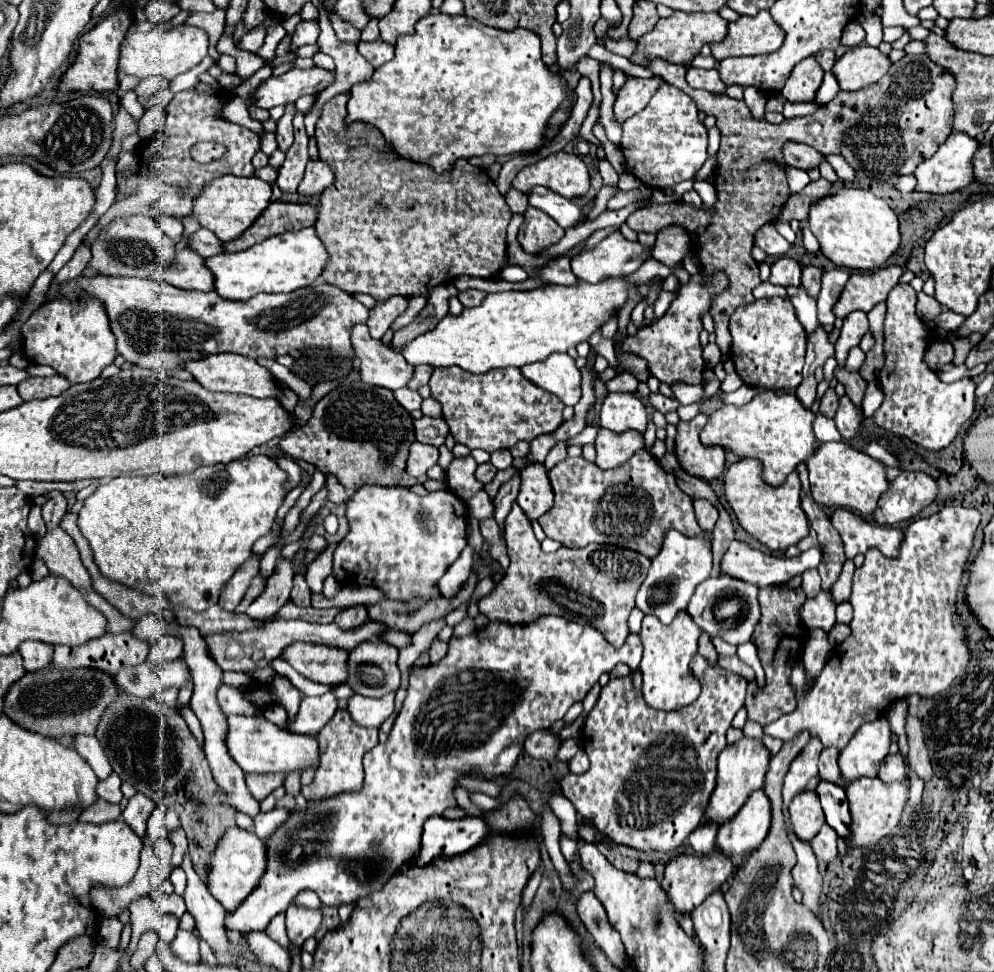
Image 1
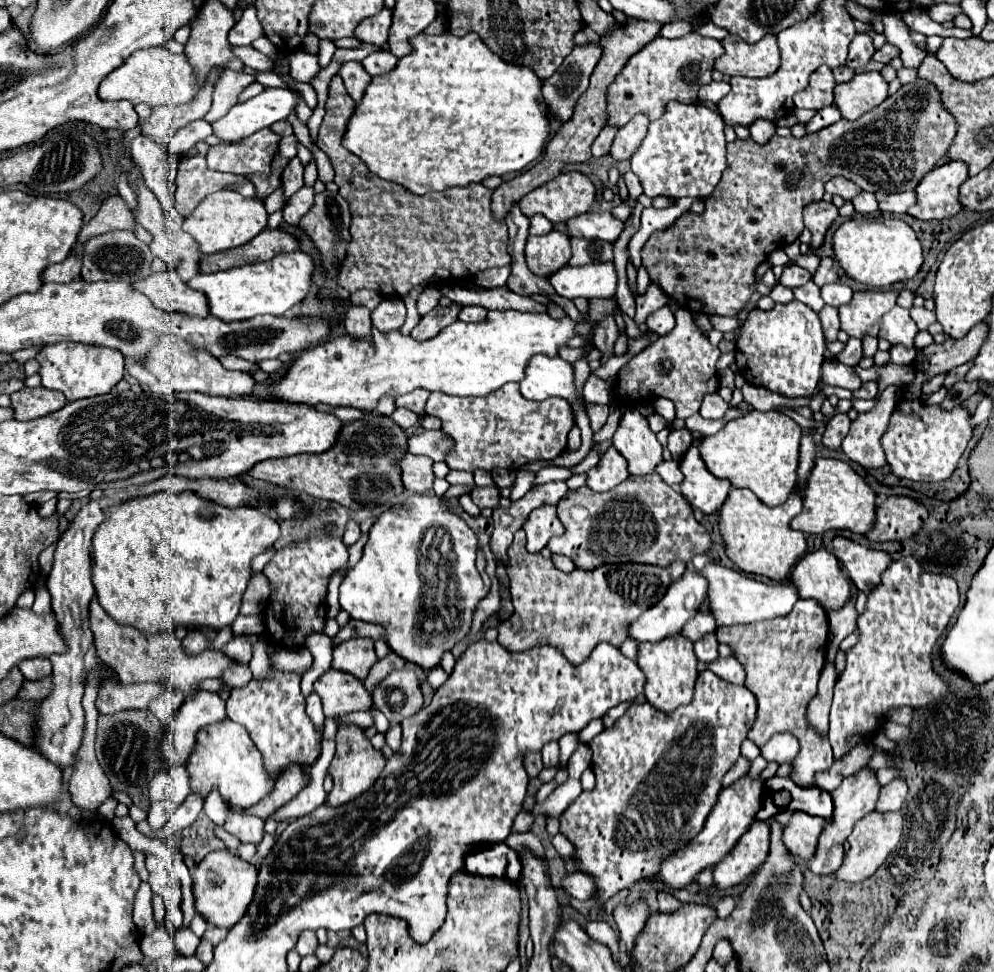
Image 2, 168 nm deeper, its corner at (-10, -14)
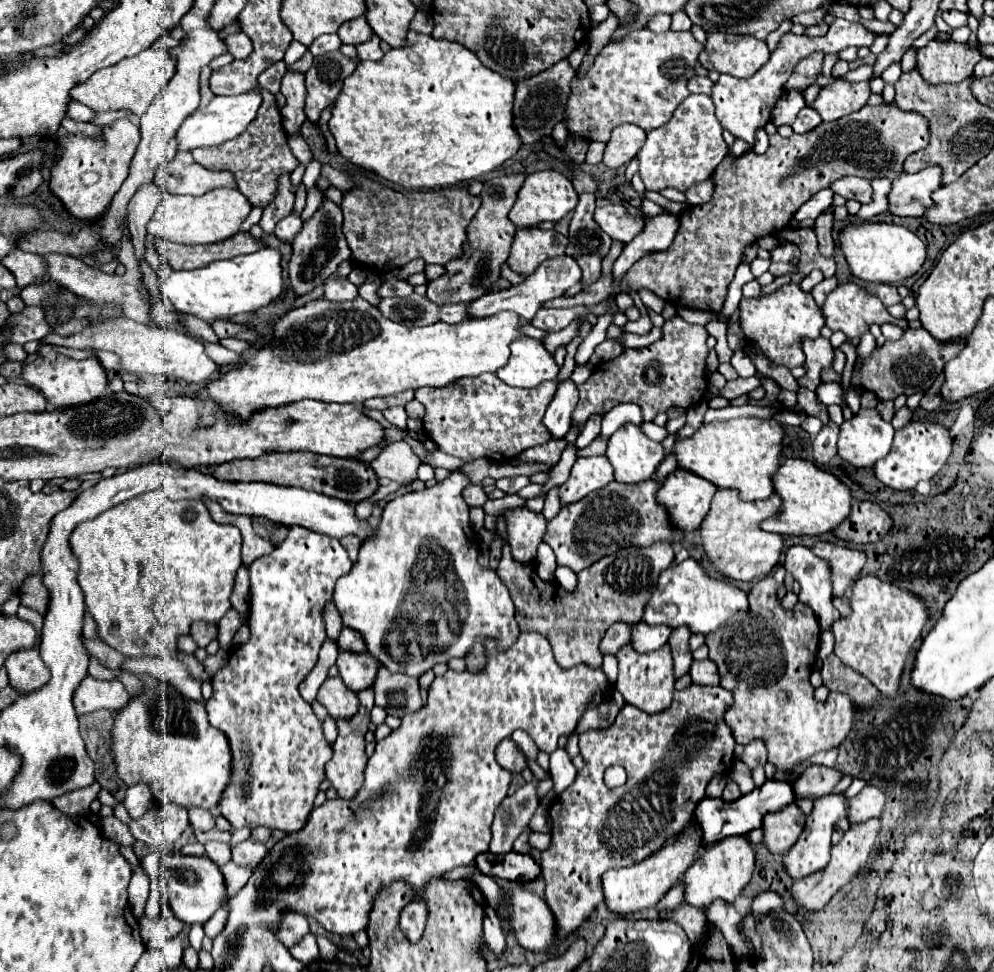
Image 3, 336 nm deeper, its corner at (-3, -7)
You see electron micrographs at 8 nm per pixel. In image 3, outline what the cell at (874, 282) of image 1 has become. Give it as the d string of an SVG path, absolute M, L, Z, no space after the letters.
M852 282L840 284L836 290L832 290L822 306L822 312L826 316L826 326L830 330L842 330L848 338L858 338L868 332L872 324L881 326L884 322L898 325L903 330L909 328L905 318L892 318L876 296L864 292Z

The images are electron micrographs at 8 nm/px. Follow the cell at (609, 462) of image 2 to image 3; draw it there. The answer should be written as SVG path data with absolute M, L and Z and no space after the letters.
M592 456L592 458L578 458L572 466L570 478L558 488L558 498L562 506L574 504L588 496L594 490L604 488L608 482L614 480L612 466L606 456Z

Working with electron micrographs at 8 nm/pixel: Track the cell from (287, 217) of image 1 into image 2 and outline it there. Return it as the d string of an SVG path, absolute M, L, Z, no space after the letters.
M265 229L261 235L251 239L243 247L235 247L231 251L221 251L213 255L203 255L201 261L201 271L203 273L215 273L215 271L225 271L249 263L259 263L259 261L269 261L279 253L289 253L297 251L299 239L283 229Z

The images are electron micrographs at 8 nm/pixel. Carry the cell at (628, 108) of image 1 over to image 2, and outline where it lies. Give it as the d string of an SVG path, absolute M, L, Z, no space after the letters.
M635 115L627 125L623 125L619 129L619 133L613 141L613 147L611 147L611 155L617 161L629 159L629 155L633 155L635 149L639 147L639 143L645 139L647 125L649 125L647 115Z

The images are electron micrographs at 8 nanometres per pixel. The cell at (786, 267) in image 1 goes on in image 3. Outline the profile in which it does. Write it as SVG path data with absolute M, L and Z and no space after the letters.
M792 242L778 244L778 246L770 252L770 260L772 260L772 262L790 262L790 260L794 260L794 250L796 250L796 244L792 244Z

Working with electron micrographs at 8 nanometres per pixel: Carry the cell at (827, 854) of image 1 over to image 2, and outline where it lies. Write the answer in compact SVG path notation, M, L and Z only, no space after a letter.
M861 767L857 771L857 775L849 775L847 779L843 779L843 783L831 793L833 797L833 803L835 803L835 811L833 811L833 821L829 821L819 837L819 847L817 847L817 853L813 855L813 859L809 861L809 869L813 873L819 873L819 875L831 875L835 873L841 863L843 863L843 843L845 839L849 837L853 825L857 819L861 819L863 815L867 815L869 811L875 809L875 803L879 799L879 791L881 791L881 785L877 781L877 773L869 767Z

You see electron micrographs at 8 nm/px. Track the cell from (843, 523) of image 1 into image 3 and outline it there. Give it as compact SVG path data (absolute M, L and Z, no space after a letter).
M816 542L812 548L816 556L822 556L822 560L828 560L828 566L832 568L832 596L844 596L844 592L850 588L854 576L862 570L866 564L866 556L860 550L836 546L830 542Z

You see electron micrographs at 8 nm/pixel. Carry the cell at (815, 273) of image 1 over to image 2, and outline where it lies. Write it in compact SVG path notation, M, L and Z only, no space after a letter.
M823 257L823 259L821 259L821 265L819 265L819 269L815 271L815 275L813 275L813 283L815 283L817 287L823 287L823 285L833 283L833 281L839 279L837 269L835 269L833 265L835 265L835 261L833 261L831 257Z

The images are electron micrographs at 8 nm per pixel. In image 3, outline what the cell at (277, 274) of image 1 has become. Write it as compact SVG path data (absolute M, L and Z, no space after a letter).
M262 248L254 254L236 256L232 260L218 260L198 270L172 272L160 286L160 296L170 302L178 312L214 322L216 318L230 320L242 312L256 312L268 306L282 292L280 274L280 252L272 248Z

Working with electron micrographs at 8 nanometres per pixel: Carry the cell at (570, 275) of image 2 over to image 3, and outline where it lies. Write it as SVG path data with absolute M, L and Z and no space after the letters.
M556 256L550 260L544 260L534 274L530 274L524 282L510 286L506 290L496 290L496 292L488 292L476 300L472 300L472 304L468 304L468 318L486 318L492 316L496 312L508 310L518 314L524 322L532 322L532 318L536 316L536 312L544 306L544 302L562 296L570 286L574 286L578 280L582 278L582 270L576 264L574 258L570 256Z

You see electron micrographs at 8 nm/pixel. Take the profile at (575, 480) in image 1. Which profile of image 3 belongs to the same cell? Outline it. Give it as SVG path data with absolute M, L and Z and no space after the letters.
M614 480L584 500L564 506L558 516L548 522L544 534L544 542L556 554L556 564L580 572L620 548L648 546L656 540L670 540L676 536L666 510L656 502L656 492L658 484L654 480L640 484L620 484Z

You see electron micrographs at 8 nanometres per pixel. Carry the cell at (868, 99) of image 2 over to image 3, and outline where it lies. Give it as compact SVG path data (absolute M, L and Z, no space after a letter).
M834 80L832 84L820 90L818 98L812 102L812 108L820 114L824 122L832 122L860 110L866 104L868 96L870 96L868 82L850 84L844 80Z

